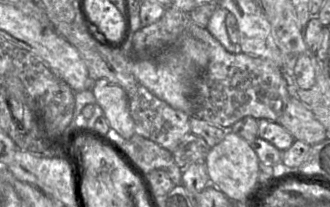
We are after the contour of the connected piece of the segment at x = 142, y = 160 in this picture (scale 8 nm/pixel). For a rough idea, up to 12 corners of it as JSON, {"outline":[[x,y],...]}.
{"outline":[[138,135],[120,141],[131,159],[147,174],[177,169],[171,151]]}

